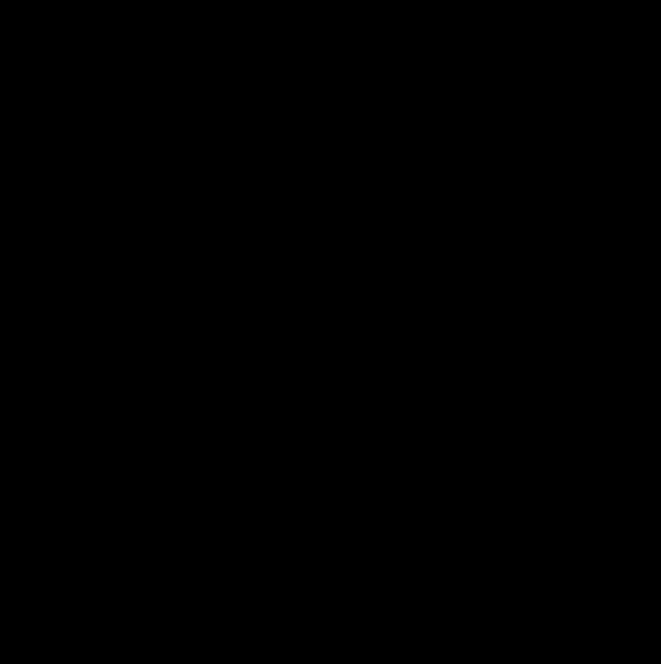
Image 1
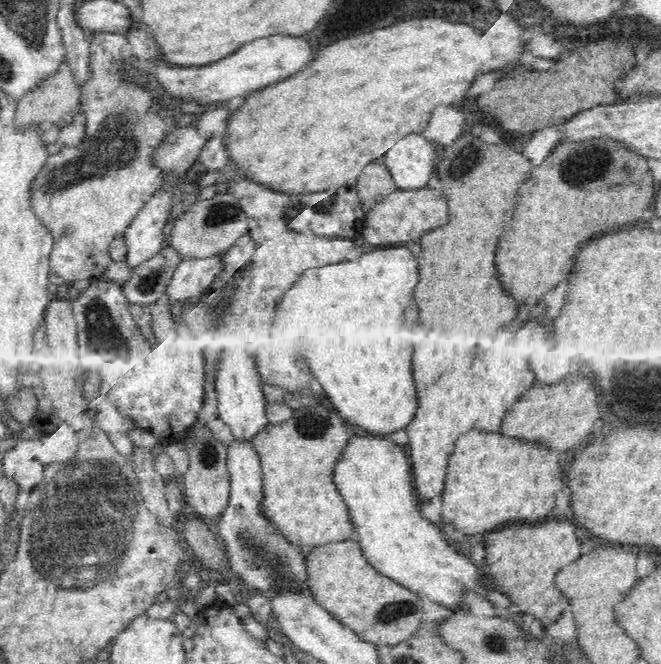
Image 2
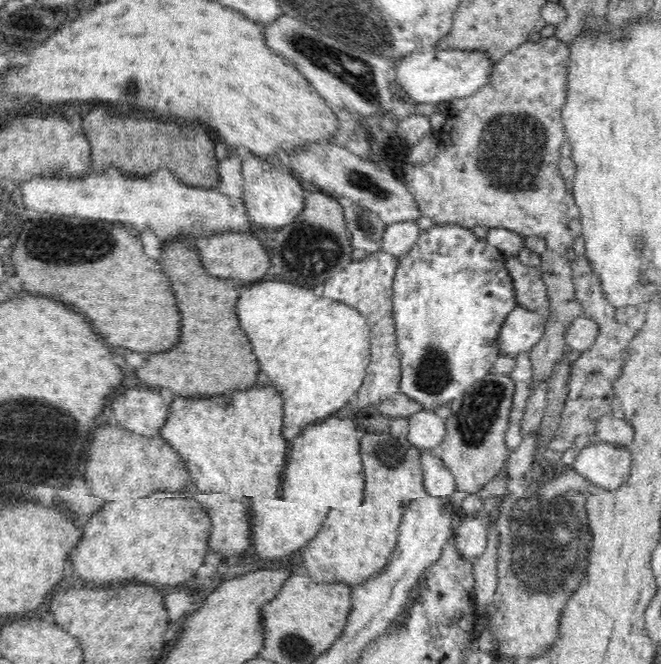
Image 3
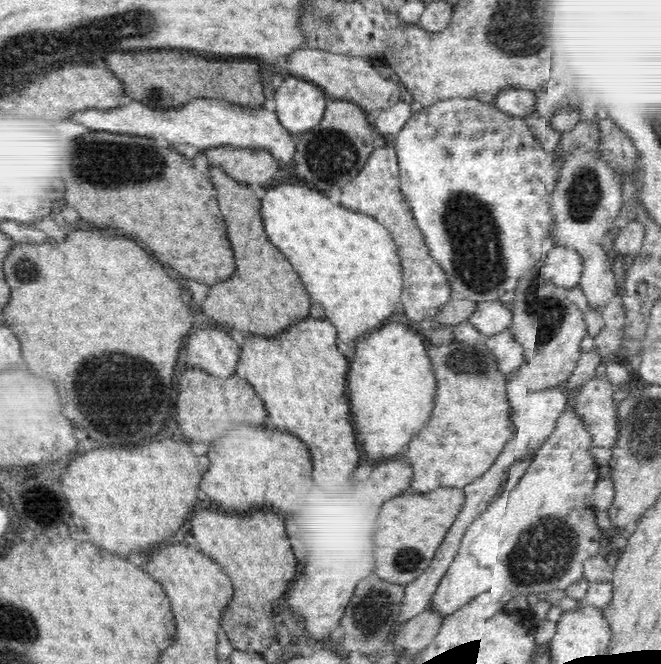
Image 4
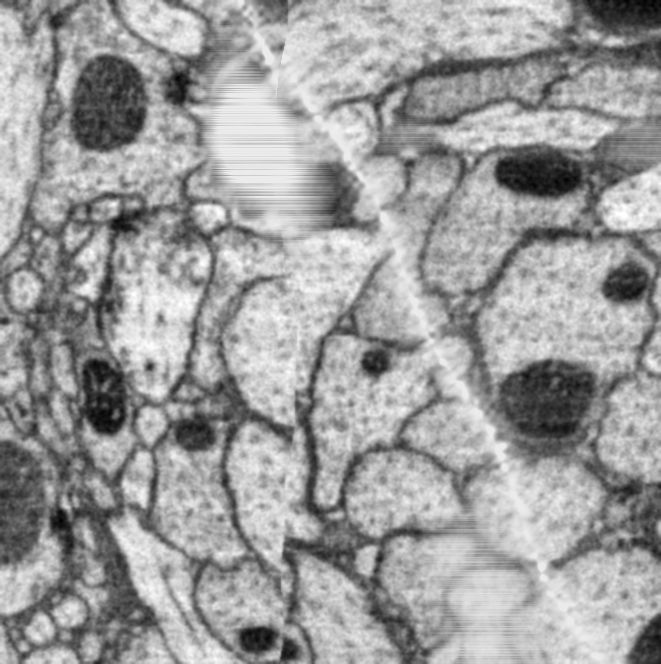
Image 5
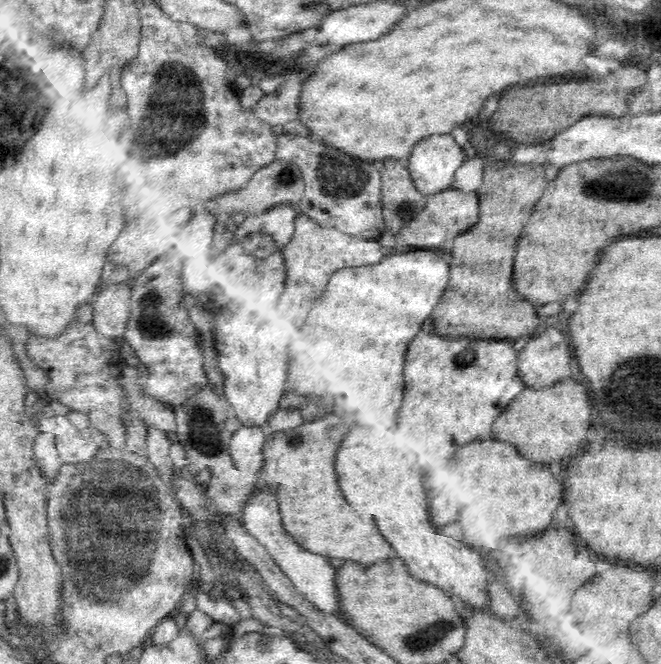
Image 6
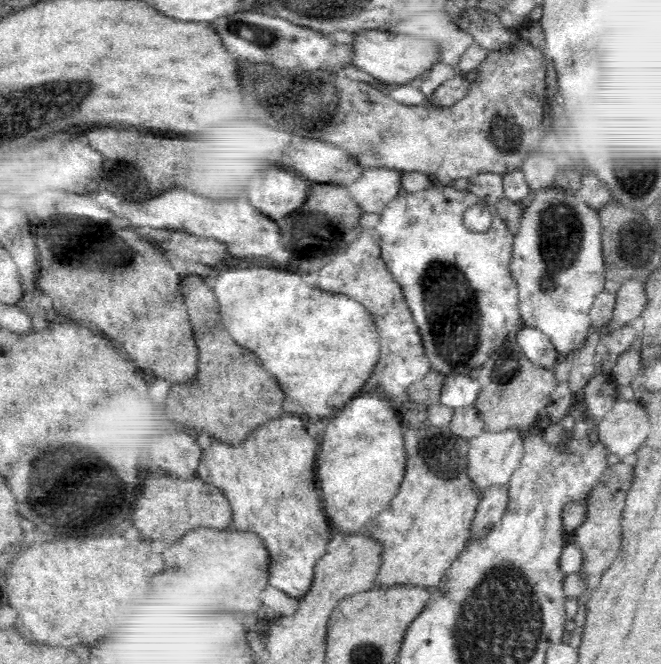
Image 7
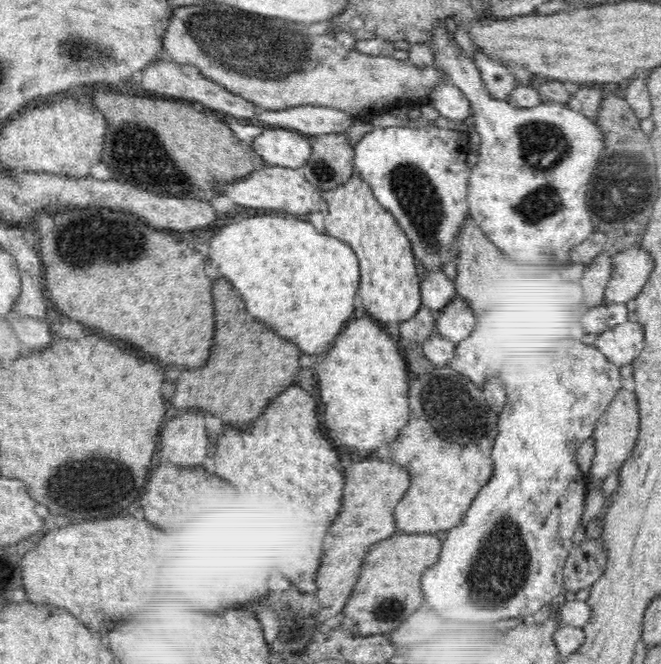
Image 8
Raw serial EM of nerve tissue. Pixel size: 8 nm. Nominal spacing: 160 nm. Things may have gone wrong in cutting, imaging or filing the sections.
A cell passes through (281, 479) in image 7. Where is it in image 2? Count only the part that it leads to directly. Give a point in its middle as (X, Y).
(466, 380)

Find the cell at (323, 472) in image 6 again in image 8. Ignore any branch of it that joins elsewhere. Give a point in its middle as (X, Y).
(446, 446)

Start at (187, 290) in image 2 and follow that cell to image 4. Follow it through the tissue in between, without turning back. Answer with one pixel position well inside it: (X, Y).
(388, 123)

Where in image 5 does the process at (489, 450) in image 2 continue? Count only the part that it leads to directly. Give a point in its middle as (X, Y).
(392, 490)

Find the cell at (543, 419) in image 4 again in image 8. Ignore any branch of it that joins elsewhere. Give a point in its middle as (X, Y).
(479, 360)

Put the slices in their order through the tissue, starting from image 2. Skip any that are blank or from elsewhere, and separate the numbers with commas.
2, 6, 5, 3, 4, 7, 8

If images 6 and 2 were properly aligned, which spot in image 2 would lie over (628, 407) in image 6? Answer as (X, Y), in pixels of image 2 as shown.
(625, 421)

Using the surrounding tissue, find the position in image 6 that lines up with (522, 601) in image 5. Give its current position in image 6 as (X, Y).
(637, 621)

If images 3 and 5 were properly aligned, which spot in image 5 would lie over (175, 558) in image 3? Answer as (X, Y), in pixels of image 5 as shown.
(364, 525)

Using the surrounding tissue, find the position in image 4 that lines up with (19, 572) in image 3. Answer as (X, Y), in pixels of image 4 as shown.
(150, 483)

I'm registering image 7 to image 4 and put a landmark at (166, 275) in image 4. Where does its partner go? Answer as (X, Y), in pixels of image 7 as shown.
(124, 355)

